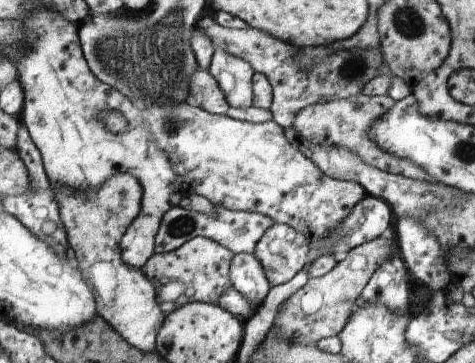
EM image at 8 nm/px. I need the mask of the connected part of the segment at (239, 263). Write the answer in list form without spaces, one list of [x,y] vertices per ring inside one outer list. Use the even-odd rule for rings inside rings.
[[[236,254],[231,267],[232,286],[246,297],[253,306],[259,307],[271,289],[267,273],[254,254]]]

